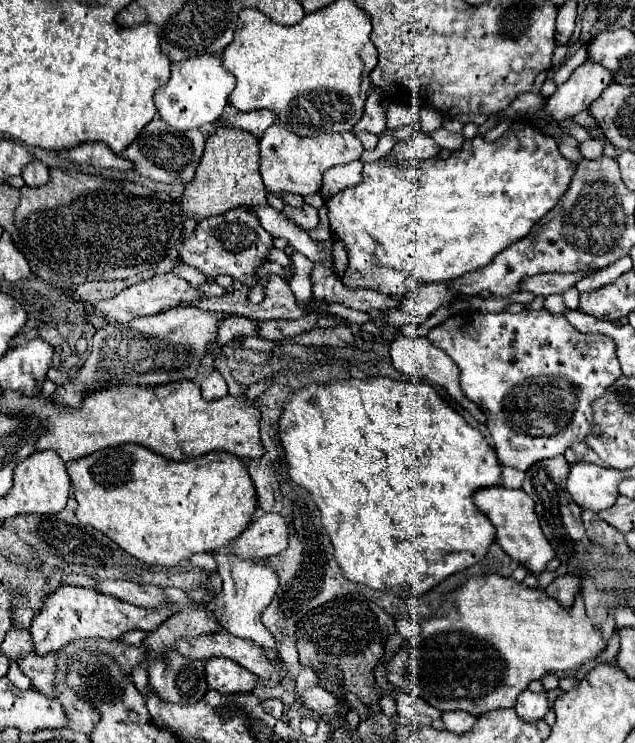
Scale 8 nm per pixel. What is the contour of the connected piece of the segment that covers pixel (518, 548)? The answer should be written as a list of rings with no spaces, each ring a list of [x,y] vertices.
[[[494,486],[494,488],[478,490],[474,494],[474,504],[496,526],[498,544],[504,548],[504,552],[510,558],[514,558],[524,568],[528,568],[532,576],[538,576],[546,570],[548,562],[556,556],[556,552],[540,528],[538,516],[534,512],[534,500],[530,496],[526,496],[522,490],[508,490],[502,486]]]

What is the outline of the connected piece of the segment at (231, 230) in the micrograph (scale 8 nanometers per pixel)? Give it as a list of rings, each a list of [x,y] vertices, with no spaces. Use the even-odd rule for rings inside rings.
[[[240,206],[218,218],[214,216],[202,220],[194,230],[194,238],[188,238],[182,244],[180,260],[202,270],[208,278],[228,274],[234,280],[240,280],[244,286],[252,288],[256,284],[256,268],[266,260],[270,248],[272,236],[260,226],[260,220],[256,220],[256,214],[248,206]]]

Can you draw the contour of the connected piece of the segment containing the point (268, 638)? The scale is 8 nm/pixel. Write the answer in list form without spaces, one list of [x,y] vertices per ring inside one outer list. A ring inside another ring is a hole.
[[[230,552],[218,554],[216,560],[218,560],[218,574],[222,576],[222,592],[218,596],[207,603],[197,604],[188,598],[185,591],[175,587],[166,587],[165,594],[167,598],[176,603],[180,609],[193,606],[208,608],[226,632],[230,632],[232,636],[238,636],[242,640],[250,640],[250,642],[258,644],[266,652],[266,656],[274,662],[274,666],[278,666],[280,658],[278,658],[276,640],[270,634],[270,630],[264,628],[264,624],[260,622],[262,610],[272,602],[274,592],[278,588],[278,576],[276,576],[274,568],[266,568],[266,566],[262,566],[262,562],[242,560],[238,556],[232,556]]]

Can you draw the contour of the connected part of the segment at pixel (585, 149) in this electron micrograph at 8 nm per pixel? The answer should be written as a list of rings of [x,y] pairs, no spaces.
[[[584,140],[578,144],[578,150],[584,158],[598,158],[602,156],[602,140]]]

